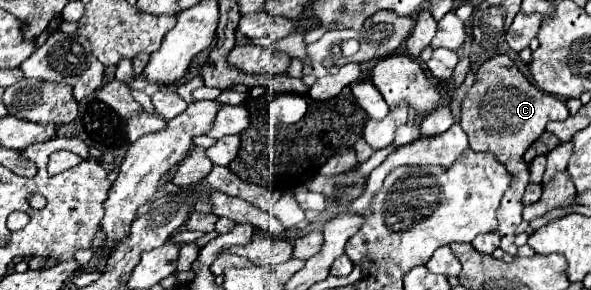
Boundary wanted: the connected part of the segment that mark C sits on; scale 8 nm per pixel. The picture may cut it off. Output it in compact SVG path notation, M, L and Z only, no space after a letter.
M496 55L494 59L480 65L476 71L476 81L468 89L462 101L462 119L460 127L470 139L474 151L490 151L512 175L512 185L504 191L504 197L498 207L498 233L502 237L502 249L510 255L516 255L514 229L522 223L522 195L528 185L528 165L524 163L526 149L544 133L548 121L564 121L570 113L566 103L560 97L538 91L516 67L508 55Z

